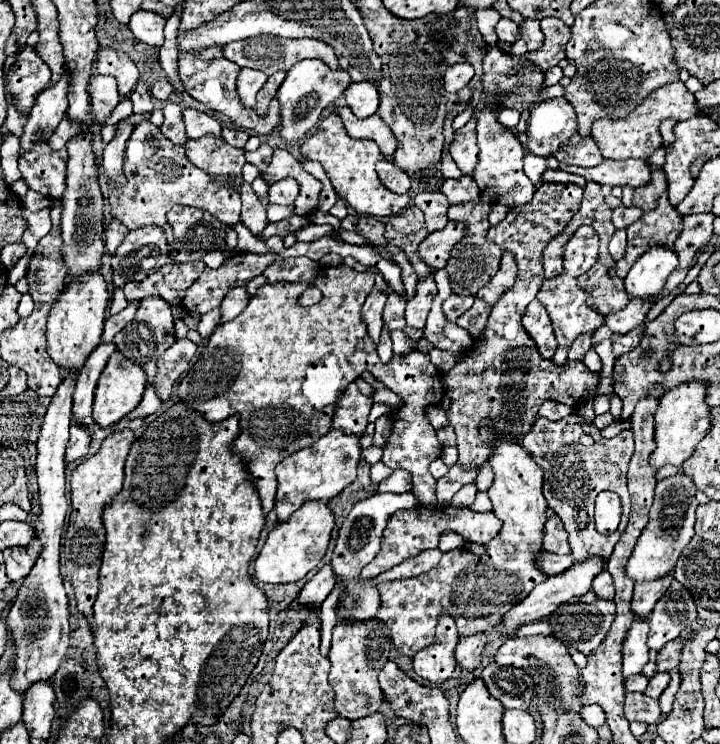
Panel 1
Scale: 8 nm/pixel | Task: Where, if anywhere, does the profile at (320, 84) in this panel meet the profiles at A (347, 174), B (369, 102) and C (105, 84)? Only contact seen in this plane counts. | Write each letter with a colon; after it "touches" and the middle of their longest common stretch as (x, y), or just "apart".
A: touches (312, 130)
B: touches (345, 89)
C: apart

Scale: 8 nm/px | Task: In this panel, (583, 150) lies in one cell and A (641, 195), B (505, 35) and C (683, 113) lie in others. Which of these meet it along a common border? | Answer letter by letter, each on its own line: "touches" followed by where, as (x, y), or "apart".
A: apart
B: apart
C: touches (598, 147)

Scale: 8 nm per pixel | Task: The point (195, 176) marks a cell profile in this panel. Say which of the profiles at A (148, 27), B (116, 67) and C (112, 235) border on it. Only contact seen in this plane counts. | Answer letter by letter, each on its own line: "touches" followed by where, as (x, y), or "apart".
A: apart
B: apart
C: touches (121, 223)

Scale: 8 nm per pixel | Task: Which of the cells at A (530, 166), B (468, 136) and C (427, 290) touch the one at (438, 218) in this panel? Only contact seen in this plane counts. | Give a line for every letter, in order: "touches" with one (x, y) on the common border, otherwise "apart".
A: apart
B: apart
C: apart

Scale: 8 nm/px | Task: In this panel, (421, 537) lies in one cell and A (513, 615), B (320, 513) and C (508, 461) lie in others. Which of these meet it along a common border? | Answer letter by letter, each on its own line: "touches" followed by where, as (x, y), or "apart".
A: apart
B: apart
C: touches (499, 530)

